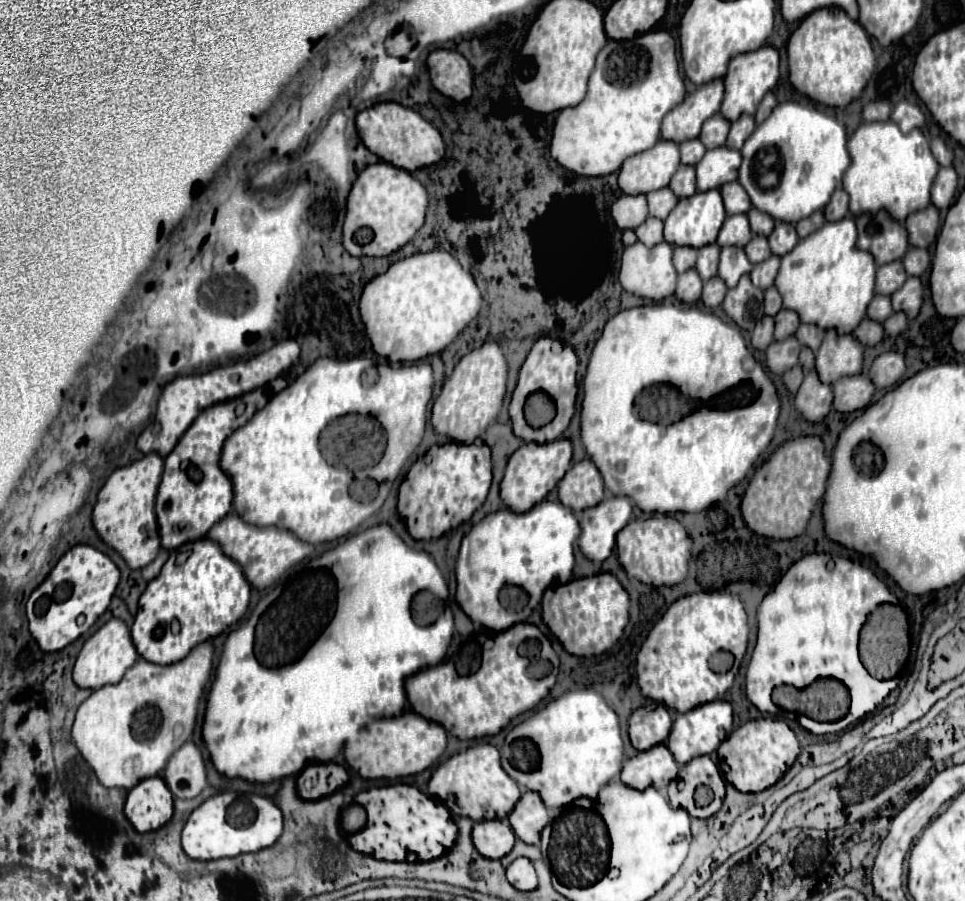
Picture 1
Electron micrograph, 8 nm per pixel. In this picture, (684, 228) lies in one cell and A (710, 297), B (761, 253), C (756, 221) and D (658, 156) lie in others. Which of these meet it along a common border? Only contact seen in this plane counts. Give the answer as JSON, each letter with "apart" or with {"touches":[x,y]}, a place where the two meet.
{"A":"apart","B":"apart","C":"apart","D":"apart"}

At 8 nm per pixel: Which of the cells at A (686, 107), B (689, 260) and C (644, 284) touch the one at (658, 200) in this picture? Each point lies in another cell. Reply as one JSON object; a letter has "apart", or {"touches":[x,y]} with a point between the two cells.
{"A":"apart","B":"apart","C":"apart"}

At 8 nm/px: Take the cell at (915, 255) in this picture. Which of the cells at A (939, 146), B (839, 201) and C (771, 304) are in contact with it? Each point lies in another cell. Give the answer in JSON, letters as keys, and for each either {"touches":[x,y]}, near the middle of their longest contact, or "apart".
{"A":"apart","B":"apart","C":"apart"}

